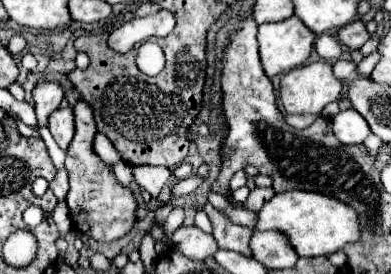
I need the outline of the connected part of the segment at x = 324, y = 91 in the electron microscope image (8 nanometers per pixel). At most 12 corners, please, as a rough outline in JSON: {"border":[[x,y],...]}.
{"border":[[327,61],[281,77],[285,113],[319,115],[341,81]]}

